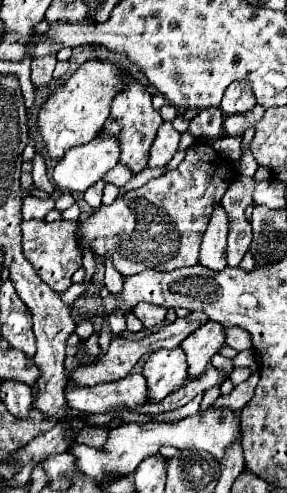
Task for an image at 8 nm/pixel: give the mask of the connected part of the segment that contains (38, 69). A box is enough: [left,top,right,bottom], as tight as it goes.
[31,54,57,86]

